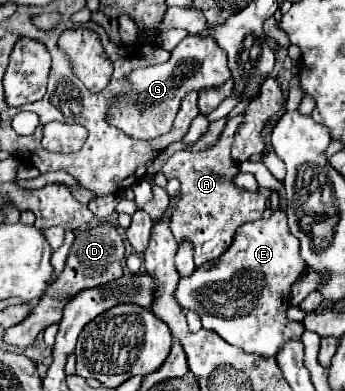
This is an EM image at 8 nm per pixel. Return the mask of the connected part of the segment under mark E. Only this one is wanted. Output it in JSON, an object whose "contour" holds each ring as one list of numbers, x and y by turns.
{"contour":[[274,211,270,219,258,219,238,227,232,245,214,261,200,265,190,277,180,279,176,299,184,309,196,311,202,327,216,331,224,341,256,353,274,357,286,339,300,339,304,323,288,321,286,309,290,287,306,269,298,255,298,239,290,235,286,213]]}

